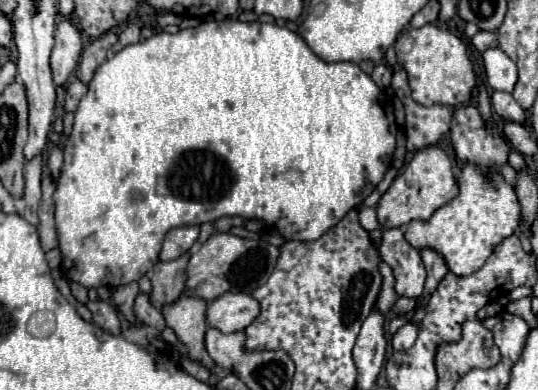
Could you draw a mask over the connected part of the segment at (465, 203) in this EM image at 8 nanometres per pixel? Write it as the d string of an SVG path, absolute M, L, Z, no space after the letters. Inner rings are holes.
M465 164L457 178L457 186L459 194L445 206L435 210L429 220L411 220L407 224L405 238L417 250L437 250L445 258L453 274L469 276L487 262L487 258L501 240L509 238L517 230L521 206L511 184L493 168L485 174L479 166Z

